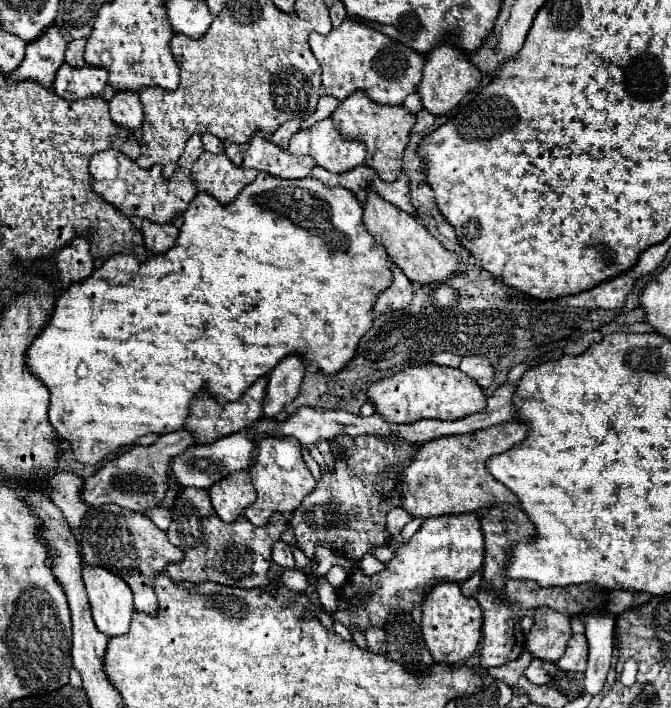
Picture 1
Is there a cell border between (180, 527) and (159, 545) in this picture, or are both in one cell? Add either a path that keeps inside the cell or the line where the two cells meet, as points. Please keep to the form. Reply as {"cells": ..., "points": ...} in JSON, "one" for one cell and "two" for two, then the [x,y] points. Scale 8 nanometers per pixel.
{"cells":"two","points":[[165,572],[171,562],[178,562],[184,558],[182,548],[170,543],[166,532]]}

